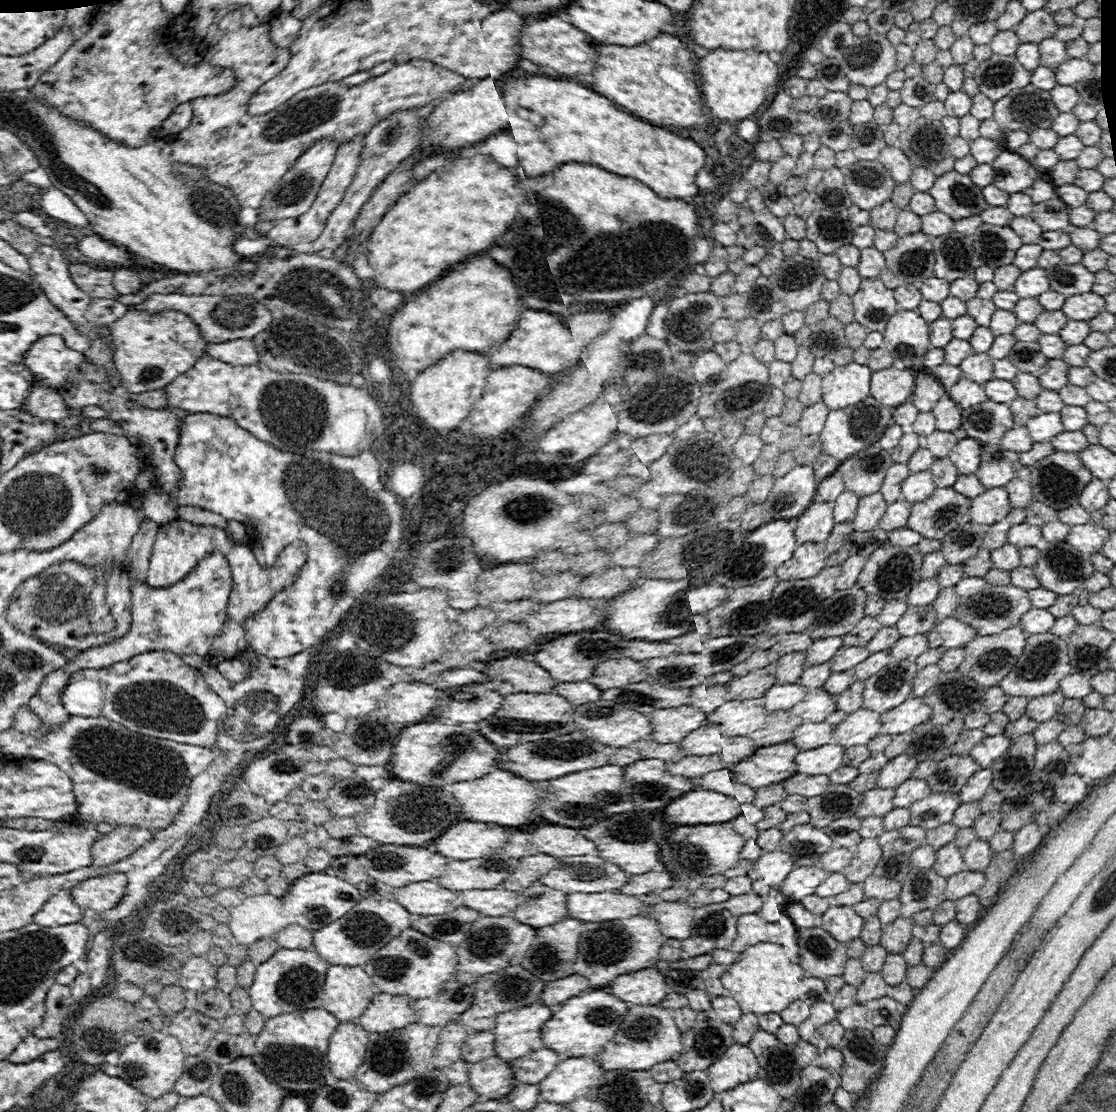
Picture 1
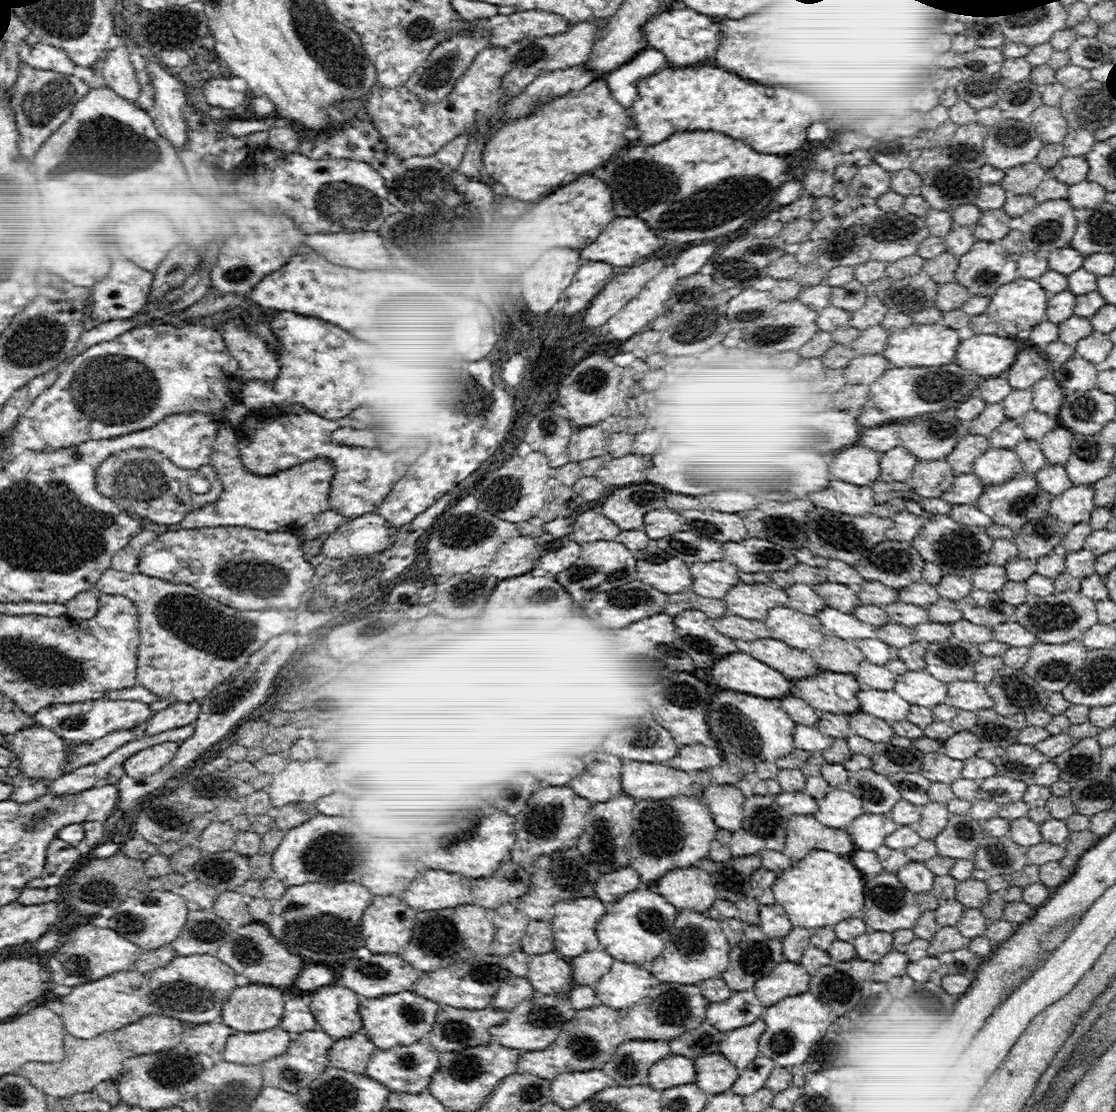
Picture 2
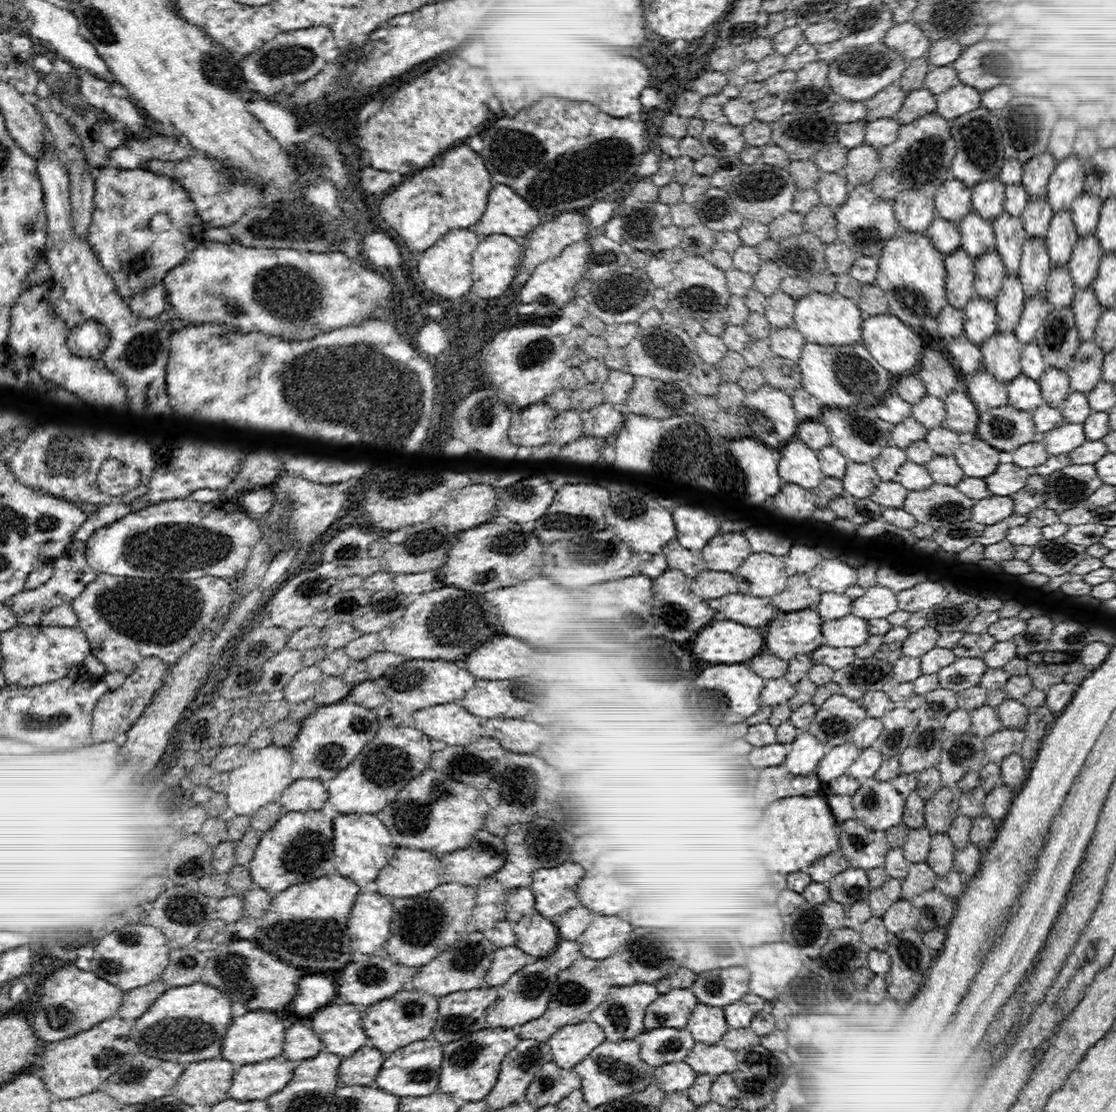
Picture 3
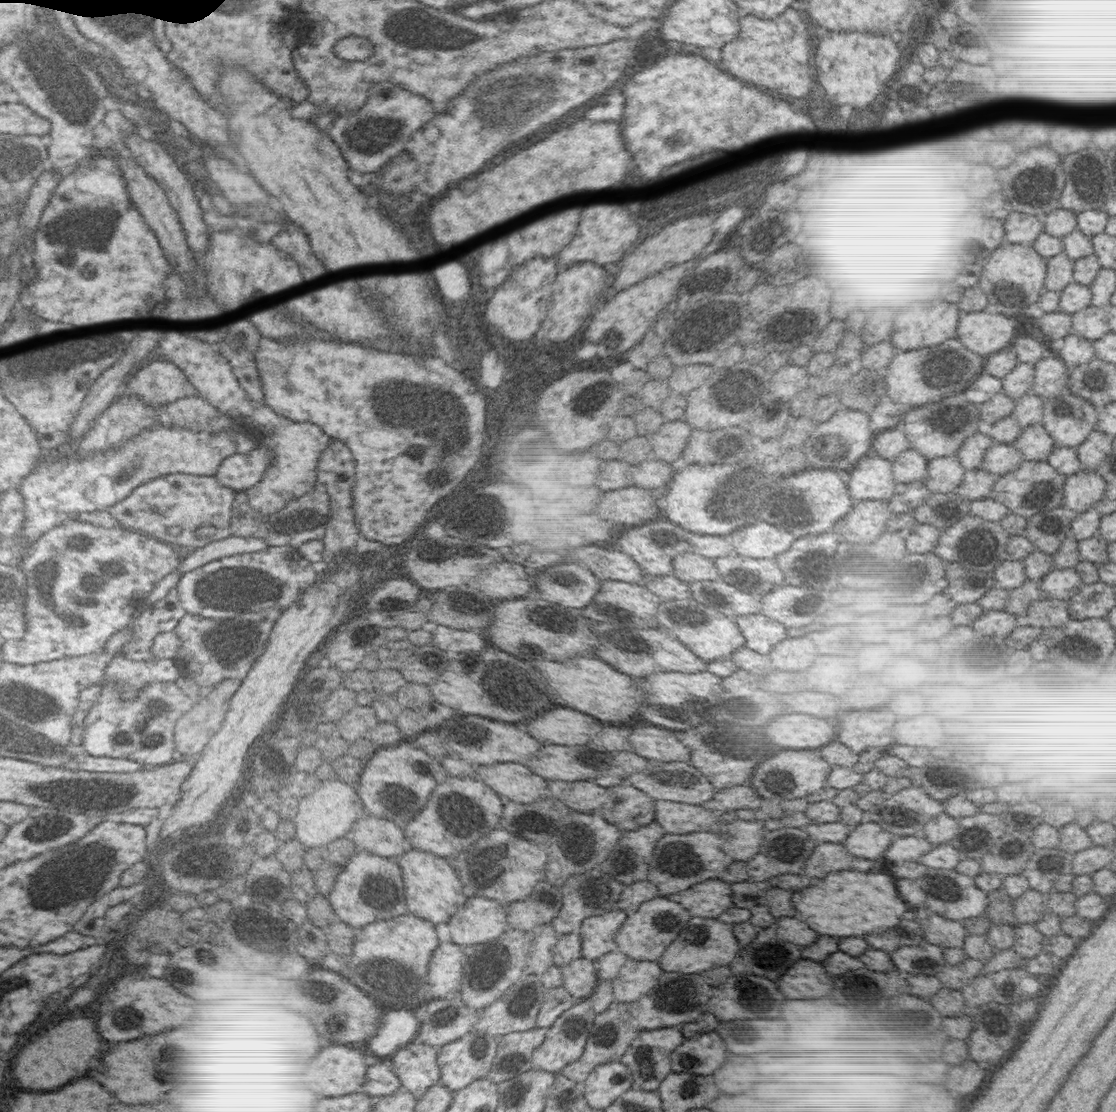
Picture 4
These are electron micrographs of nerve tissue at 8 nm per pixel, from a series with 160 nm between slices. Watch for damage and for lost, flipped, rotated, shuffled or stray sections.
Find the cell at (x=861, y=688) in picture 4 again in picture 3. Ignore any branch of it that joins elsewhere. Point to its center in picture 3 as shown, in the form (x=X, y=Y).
(x=799, y=595)

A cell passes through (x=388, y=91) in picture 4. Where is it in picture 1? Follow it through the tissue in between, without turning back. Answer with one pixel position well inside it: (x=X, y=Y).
(x=293, y=194)

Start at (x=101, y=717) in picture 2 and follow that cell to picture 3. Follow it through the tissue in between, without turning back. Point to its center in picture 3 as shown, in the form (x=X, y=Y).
(x=60, y=715)

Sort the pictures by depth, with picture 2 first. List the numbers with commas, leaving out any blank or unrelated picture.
2, 1, 3, 4

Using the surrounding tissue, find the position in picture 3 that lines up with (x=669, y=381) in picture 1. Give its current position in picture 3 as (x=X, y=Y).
(x=623, y=276)

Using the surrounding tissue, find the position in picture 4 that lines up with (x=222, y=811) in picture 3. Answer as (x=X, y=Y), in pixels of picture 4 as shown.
(x=295, y=836)

